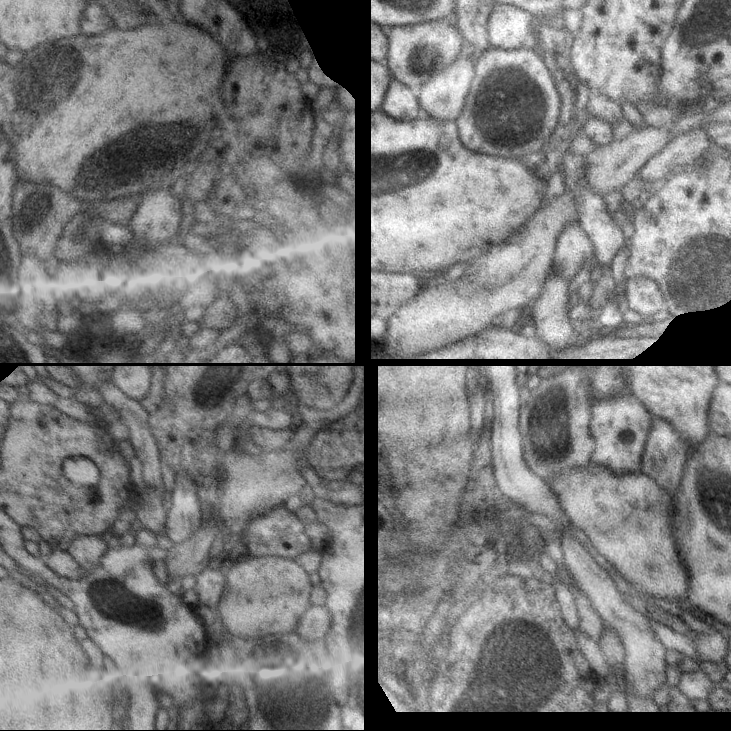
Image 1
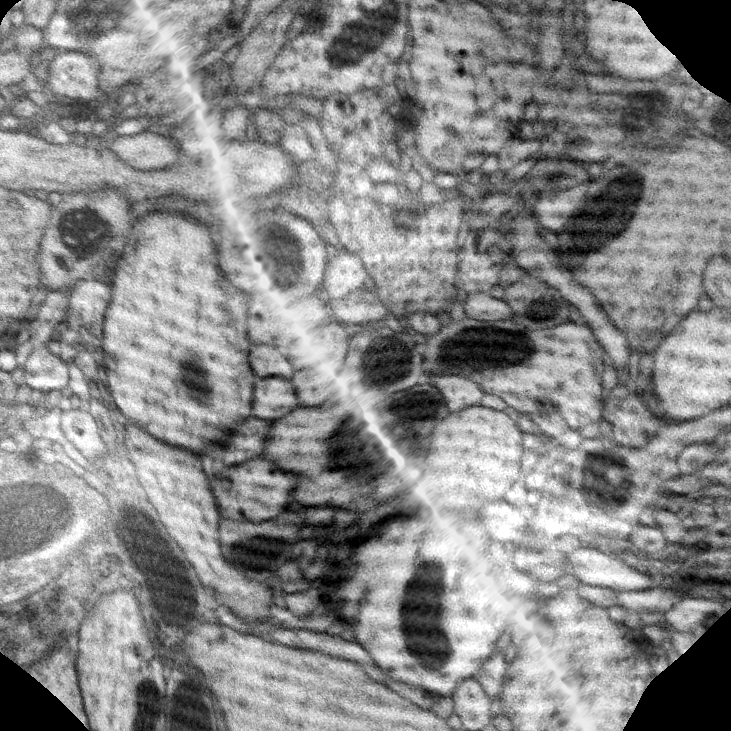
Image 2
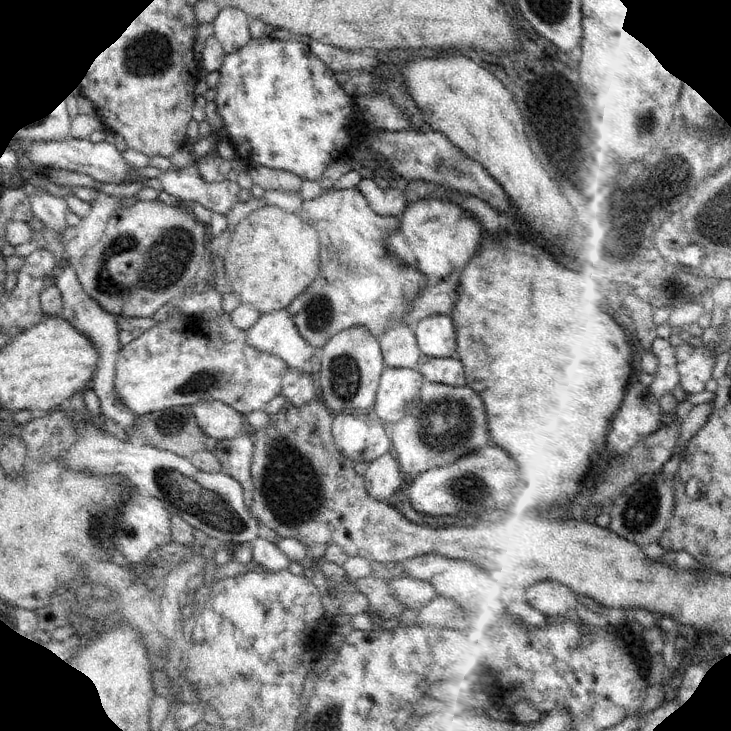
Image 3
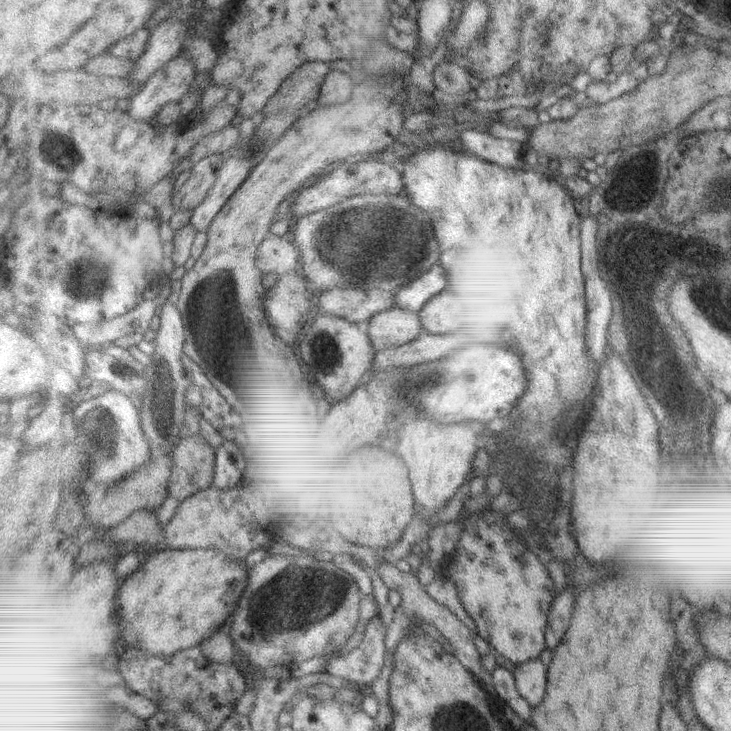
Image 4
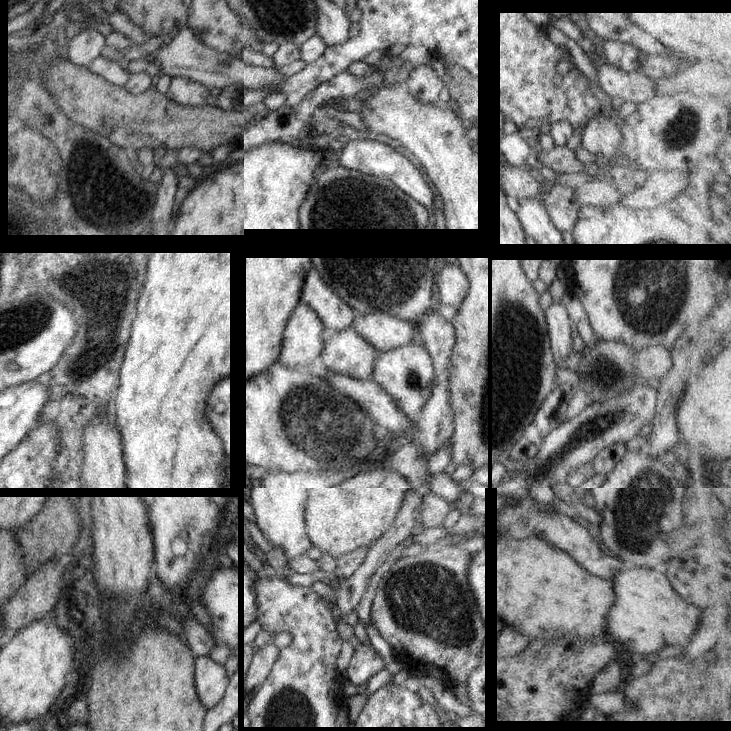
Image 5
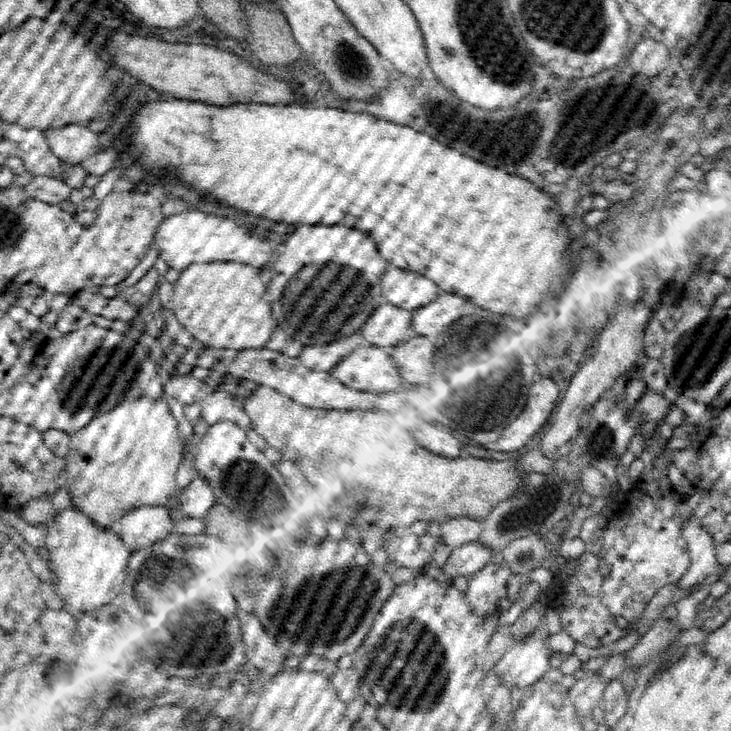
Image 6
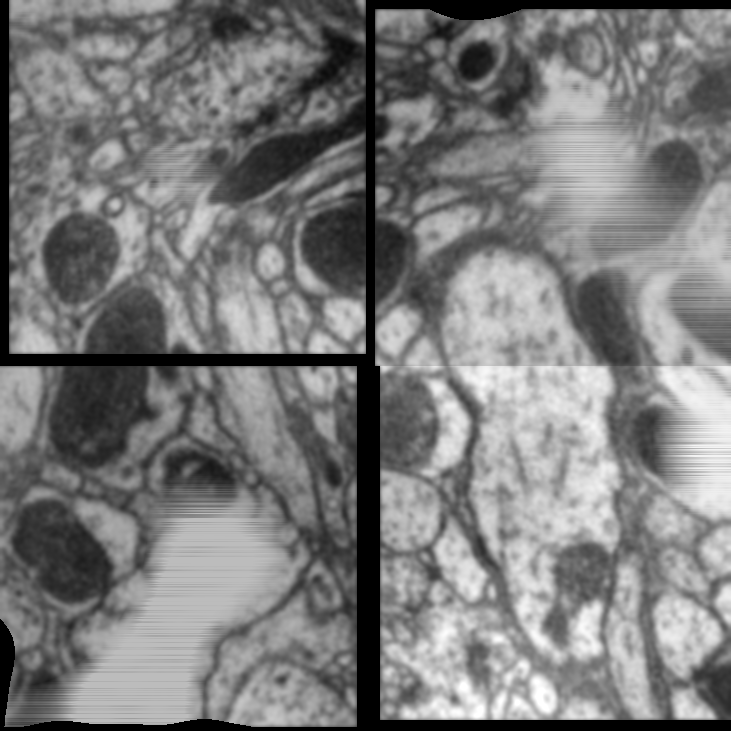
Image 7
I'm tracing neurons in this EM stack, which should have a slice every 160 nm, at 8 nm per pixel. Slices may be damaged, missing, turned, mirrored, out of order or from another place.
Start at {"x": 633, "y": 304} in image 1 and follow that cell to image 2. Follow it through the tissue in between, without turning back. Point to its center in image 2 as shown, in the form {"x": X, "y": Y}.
{"x": 71, "y": 76}

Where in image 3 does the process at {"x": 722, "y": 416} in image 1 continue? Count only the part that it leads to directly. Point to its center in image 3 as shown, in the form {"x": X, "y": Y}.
{"x": 436, "y": 335}

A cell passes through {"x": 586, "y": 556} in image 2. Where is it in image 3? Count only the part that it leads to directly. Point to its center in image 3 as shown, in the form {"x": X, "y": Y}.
{"x": 105, "y": 162}

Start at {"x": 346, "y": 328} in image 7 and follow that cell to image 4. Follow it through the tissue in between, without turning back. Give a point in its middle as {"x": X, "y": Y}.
{"x": 356, "y": 305}

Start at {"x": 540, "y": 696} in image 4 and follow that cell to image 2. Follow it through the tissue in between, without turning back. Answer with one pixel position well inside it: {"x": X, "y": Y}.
{"x": 471, "y": 707}

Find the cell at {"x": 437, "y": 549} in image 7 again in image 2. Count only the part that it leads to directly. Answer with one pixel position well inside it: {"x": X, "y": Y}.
{"x": 357, "y": 449}

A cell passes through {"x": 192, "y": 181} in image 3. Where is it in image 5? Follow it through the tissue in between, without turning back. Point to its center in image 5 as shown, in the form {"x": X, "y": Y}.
{"x": 364, "y": 663}

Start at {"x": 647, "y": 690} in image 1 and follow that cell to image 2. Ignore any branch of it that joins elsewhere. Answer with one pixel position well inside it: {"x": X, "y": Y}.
{"x": 78, "y": 428}

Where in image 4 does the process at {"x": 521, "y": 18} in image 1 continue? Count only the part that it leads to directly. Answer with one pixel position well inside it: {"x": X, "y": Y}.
{"x": 275, "y": 255}

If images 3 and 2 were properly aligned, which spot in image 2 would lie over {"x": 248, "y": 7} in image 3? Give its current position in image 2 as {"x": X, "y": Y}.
{"x": 461, "y": 721}

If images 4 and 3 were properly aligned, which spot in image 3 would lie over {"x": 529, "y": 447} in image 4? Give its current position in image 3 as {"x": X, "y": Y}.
{"x": 401, "y": 157}

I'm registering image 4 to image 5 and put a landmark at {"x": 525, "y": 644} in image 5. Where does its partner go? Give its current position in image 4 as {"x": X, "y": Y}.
{"x": 207, "y": 653}

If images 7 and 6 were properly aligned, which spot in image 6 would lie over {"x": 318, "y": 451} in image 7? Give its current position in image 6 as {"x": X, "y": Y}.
{"x": 285, "y": 377}

